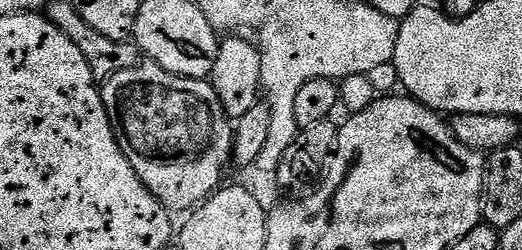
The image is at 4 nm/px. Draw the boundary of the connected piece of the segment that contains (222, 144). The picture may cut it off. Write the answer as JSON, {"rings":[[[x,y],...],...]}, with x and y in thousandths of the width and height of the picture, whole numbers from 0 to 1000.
{"rings":[[[280,236],[274,240],[266,260],[261,264],[259,276],[247,276],[245,284],[238,284],[230,300],[215,300],[215,316],[207,316],[205,324],[193,328],[192,340],[195,364],[195,408],[199,412],[199,428],[207,444],[207,476],[211,480],[211,504],[218,512],[218,552],[226,564],[226,584],[230,588],[230,604],[238,620],[238,636],[245,636],[245,652],[253,652],[253,684],[261,684],[261,700],[268,716],[268,732],[276,732],[276,748],[280,760],[295,784],[301,804],[308,812],[310,824],[320,836],[328,856],[339,860],[339,852],[349,852],[347,860],[362,856],[366,844],[379,832],[387,808],[397,804],[402,784],[410,772],[418,768],[420,756],[427,752],[429,720],[425,724],[425,672],[431,668],[433,644],[437,660],[437,632],[443,624],[446,588],[448,588],[448,500],[444,496],[444,476],[439,468],[429,444],[429,428],[421,412],[421,396],[414,380],[414,364],[410,360],[410,344],[402,336],[400,320],[381,316],[377,308],[339,308],[335,292],[324,292],[318,276],[308,276],[305,260],[295,256],[293,244]]]}

